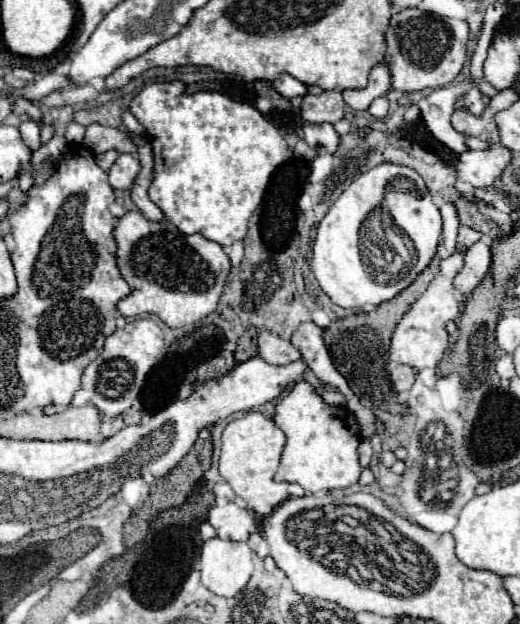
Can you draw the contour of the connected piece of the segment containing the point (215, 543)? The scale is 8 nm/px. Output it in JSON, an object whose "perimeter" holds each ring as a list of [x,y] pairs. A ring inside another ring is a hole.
{"perimeter":[[[213,537],[201,549],[201,583],[215,595],[239,595],[253,573],[251,549],[247,543]]]}

